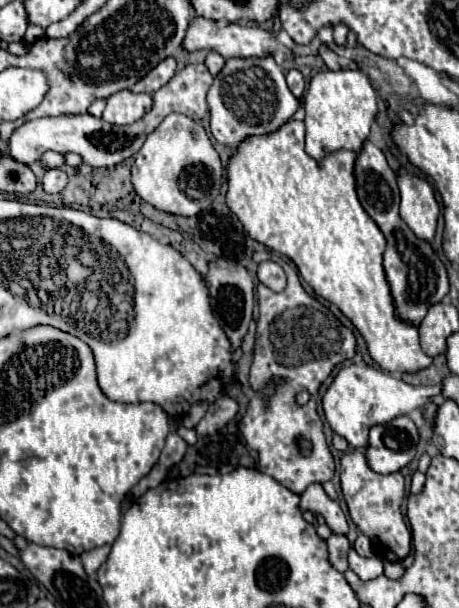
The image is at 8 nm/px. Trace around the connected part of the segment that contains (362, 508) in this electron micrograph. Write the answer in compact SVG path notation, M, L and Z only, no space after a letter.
M347 450L341 458L341 490L347 502L351 520L355 522L357 530L371 540L375 552L381 558L395 560L395 562L401 562L403 558L407 558L411 550L411 534L401 514L401 502L405 496L403 484L405 484L405 478L401 472L393 472L387 476L375 474L367 466L363 452Z

